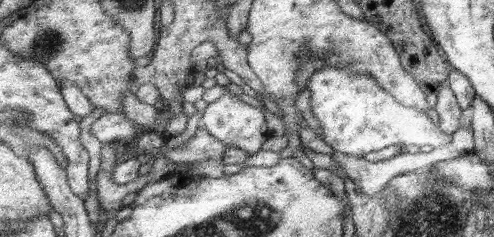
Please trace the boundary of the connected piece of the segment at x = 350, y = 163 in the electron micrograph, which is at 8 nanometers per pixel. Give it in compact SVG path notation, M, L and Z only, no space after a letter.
M336 151L332 158L346 170L348 178L352 178L358 191L373 196L384 192L388 183L398 175L414 173L418 169L418 155L401 155L399 152L386 161L373 162L365 157L356 157L348 153Z

